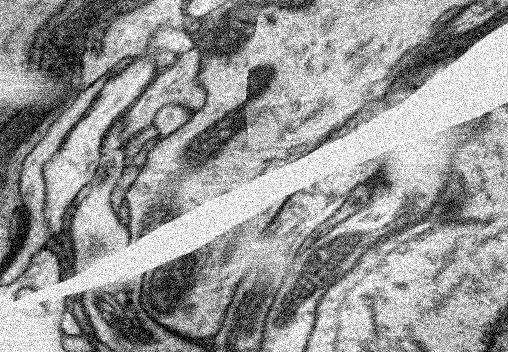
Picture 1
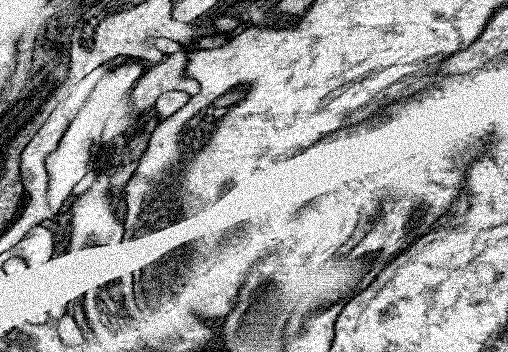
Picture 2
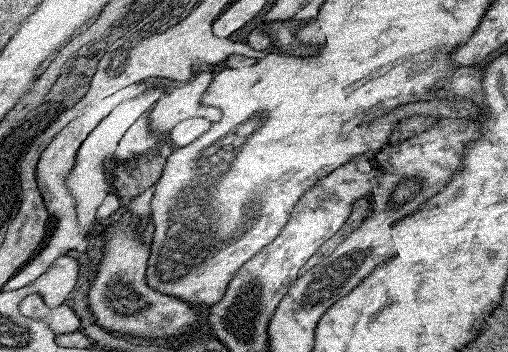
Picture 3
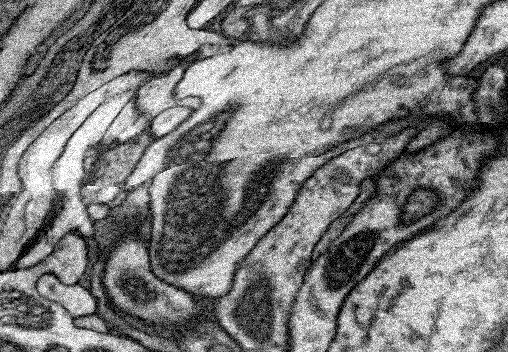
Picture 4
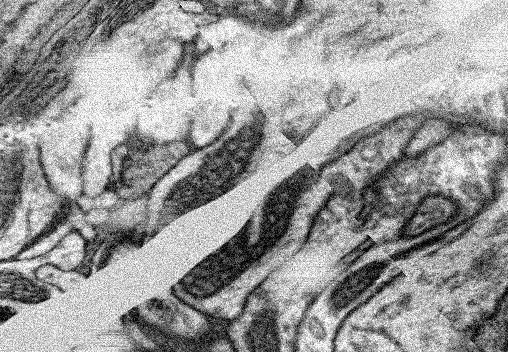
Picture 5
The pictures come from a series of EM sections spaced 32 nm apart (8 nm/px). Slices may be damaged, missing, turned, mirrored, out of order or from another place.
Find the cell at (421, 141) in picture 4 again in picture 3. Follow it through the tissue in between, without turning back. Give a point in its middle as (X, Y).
(409, 127)

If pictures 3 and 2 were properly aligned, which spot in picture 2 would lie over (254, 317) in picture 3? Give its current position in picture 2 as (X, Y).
(272, 323)

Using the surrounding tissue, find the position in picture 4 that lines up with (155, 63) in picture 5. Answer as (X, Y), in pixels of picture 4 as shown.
(151, 68)

